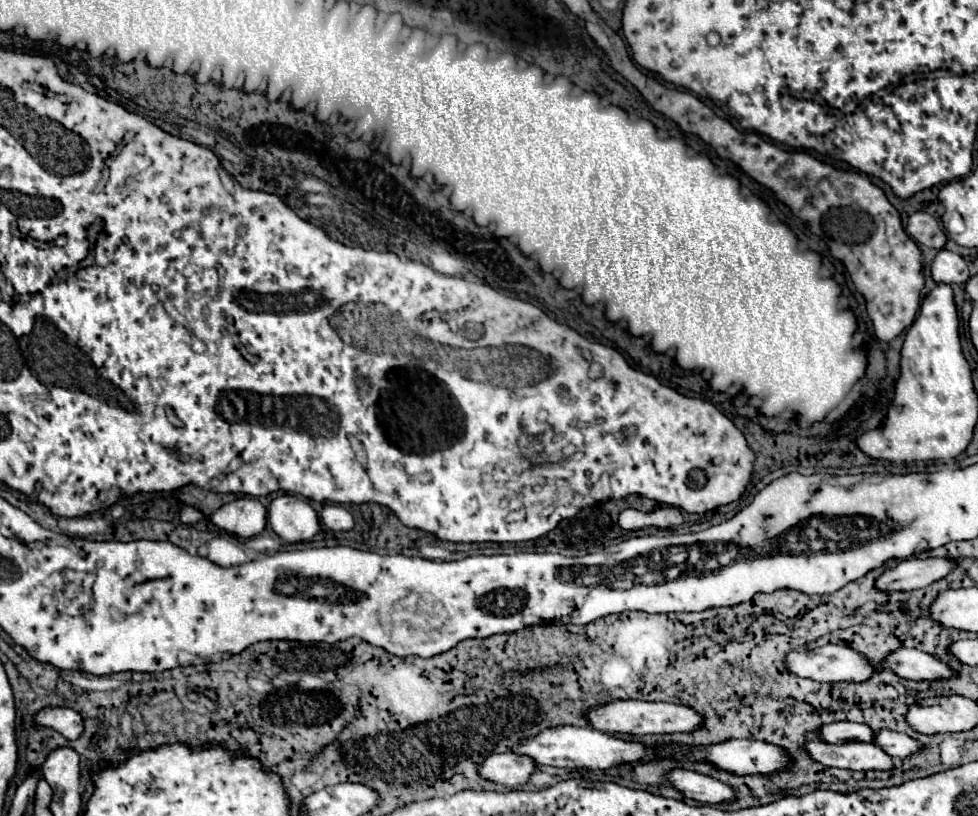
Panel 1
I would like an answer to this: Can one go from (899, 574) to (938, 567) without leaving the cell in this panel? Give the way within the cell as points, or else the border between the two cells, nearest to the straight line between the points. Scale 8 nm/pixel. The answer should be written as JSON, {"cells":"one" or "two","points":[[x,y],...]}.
{"cells":"one","points":[[918,570]]}

